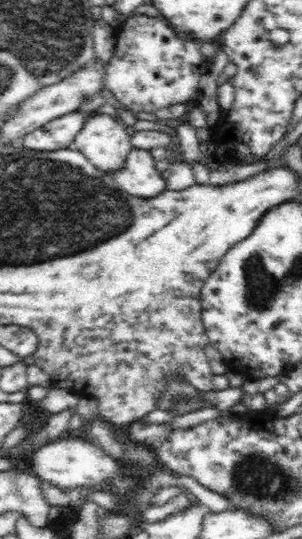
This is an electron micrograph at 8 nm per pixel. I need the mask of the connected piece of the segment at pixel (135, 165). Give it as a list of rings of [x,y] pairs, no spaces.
[[[133,148],[123,168],[109,172],[115,184],[135,198],[153,198],[167,190],[165,174],[157,171],[149,150]]]

